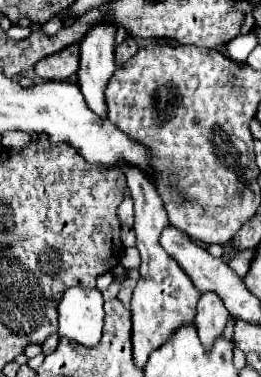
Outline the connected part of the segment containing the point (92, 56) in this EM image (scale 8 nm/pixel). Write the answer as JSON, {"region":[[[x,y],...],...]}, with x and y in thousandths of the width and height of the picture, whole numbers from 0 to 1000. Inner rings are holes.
{"region":[[[379,56],[310,103],[303,231],[341,289],[387,310],[410,305],[395,236],[441,188],[441,82],[448,72],[433,61]]]}

